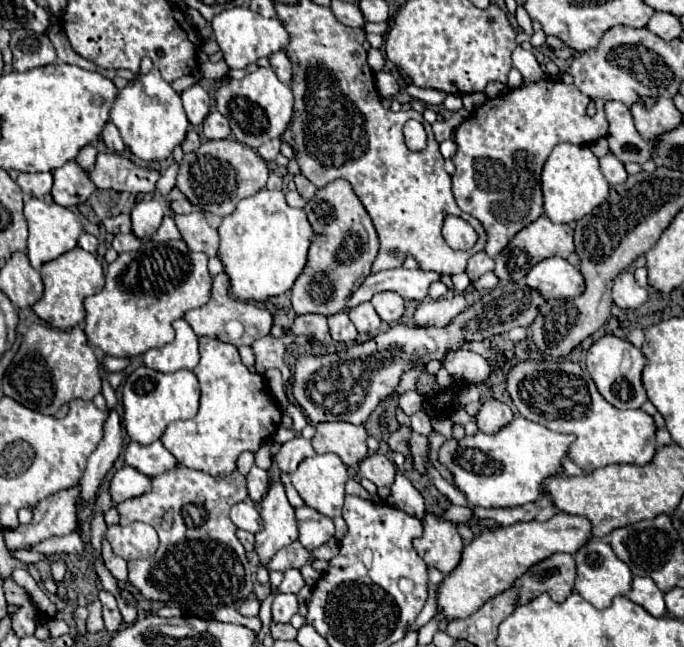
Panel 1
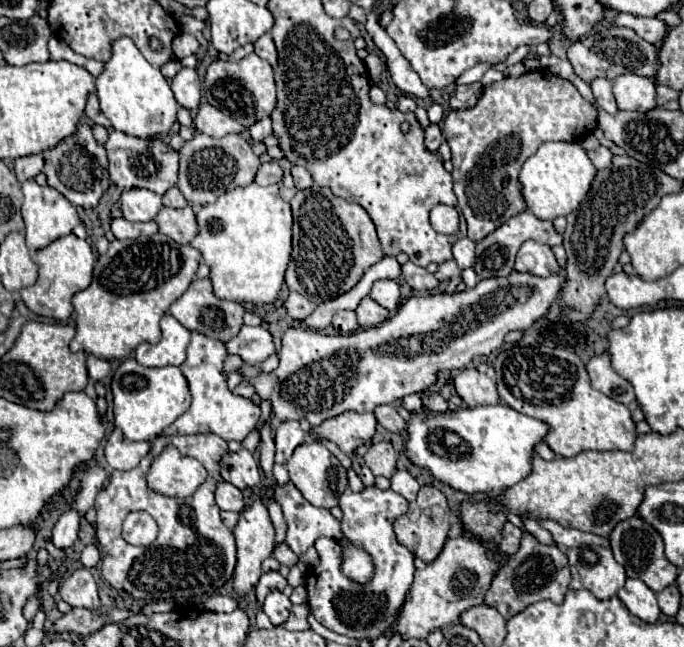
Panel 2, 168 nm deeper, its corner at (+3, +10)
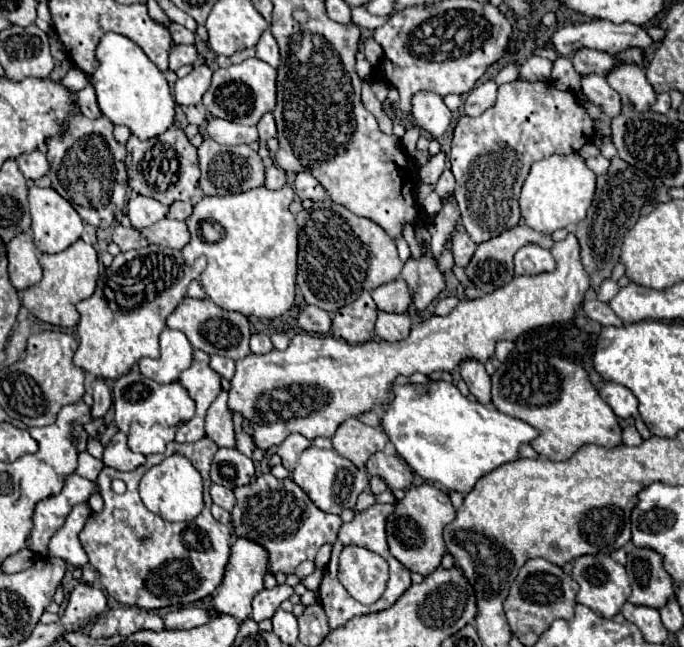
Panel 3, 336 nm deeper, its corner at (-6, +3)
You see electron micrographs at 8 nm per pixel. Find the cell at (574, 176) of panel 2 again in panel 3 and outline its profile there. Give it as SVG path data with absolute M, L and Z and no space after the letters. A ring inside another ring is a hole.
M555 154L531 166L531 172L519 196L521 218L525 220L527 226L531 226L541 234L551 234L559 228L571 228L585 218L593 194L595 194L595 174L587 168L585 160L579 154L567 156Z

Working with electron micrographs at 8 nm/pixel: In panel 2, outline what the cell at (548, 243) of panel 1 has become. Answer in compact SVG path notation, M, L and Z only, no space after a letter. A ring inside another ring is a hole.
M524 211L512 219L508 219L504 225L500 225L494 233L490 233L486 239L476 243L476 273L482 277L508 277L514 269L514 259L520 249L520 245L528 239L534 239L544 245L562 245L562 233L558 233L552 225L552 221L538 219L532 211Z

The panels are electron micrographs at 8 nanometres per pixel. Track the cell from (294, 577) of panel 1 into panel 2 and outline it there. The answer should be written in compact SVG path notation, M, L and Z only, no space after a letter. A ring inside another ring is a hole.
M274 571L274 573L264 573L264 575L260 577L258 585L256 585L256 597L258 597L258 601L264 601L264 597L266 597L270 591L274 591L274 589L282 591L286 585L288 585L286 577L280 575L278 571Z

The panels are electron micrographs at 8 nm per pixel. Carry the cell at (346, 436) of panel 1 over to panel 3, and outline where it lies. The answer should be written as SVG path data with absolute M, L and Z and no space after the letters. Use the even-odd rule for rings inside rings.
M357 418L345 420L333 436L333 448L337 454L351 460L357 468L363 468L375 452L385 450L387 442L389 438L381 428L371 428Z

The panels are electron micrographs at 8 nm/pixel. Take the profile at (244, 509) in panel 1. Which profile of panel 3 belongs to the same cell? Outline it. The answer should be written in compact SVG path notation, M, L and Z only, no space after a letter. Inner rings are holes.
M211 484L211 498L217 506L225 508L225 510L231 510L235 506L235 496L229 488L225 486L219 486L219 484Z

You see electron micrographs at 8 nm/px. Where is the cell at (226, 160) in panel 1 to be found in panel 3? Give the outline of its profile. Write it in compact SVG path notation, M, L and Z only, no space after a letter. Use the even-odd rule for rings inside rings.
M205 138L199 146L199 164L201 164L201 192L207 196L229 196L237 192L247 192L259 188L265 182L265 168L261 156L247 144L223 146L211 138Z

